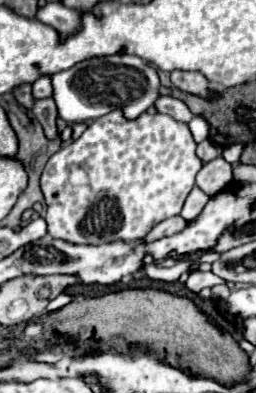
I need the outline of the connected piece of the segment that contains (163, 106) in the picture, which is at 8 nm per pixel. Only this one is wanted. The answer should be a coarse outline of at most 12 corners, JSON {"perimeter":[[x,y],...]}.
{"perimeter":[[160,96],[154,106],[174,120],[192,120],[182,100]]}

